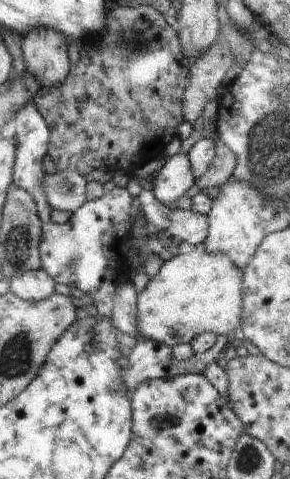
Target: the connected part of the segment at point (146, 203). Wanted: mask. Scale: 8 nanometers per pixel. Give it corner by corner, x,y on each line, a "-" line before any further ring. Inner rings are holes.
144,188
138,195
140,207
146,215
147,223
155,232
164,232
174,241
200,247
206,239
208,216
192,210
168,209
156,197
152,189

